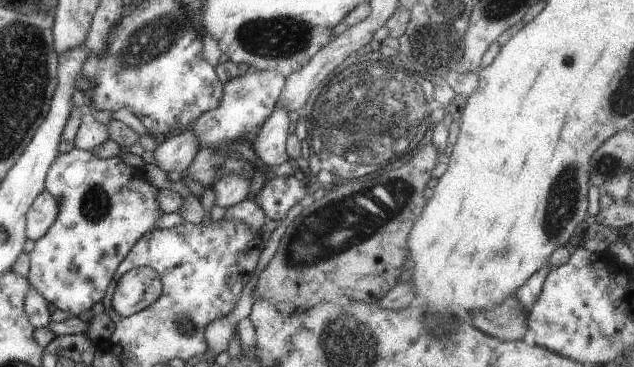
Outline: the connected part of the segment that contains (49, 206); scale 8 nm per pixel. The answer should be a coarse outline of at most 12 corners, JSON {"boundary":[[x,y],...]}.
{"boundary":[[45,190],[24,215],[26,239],[37,241],[55,222],[58,202]]}

